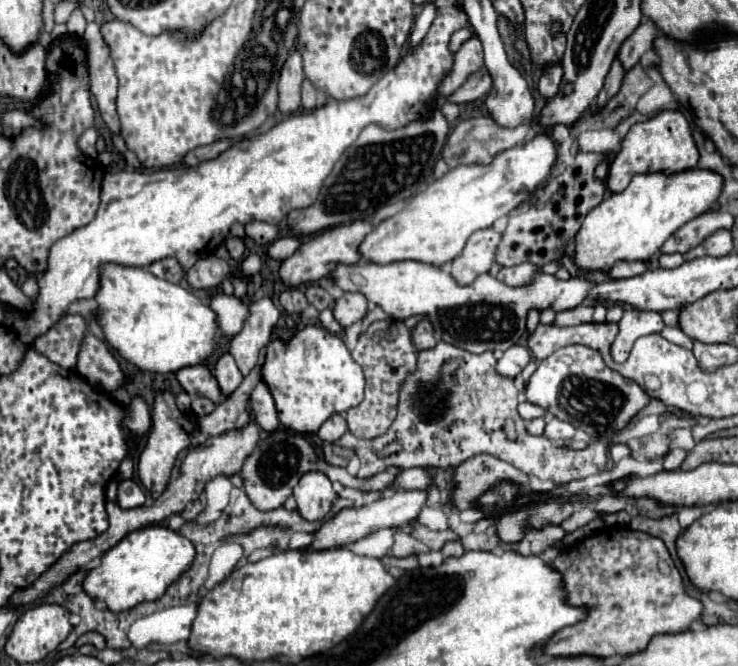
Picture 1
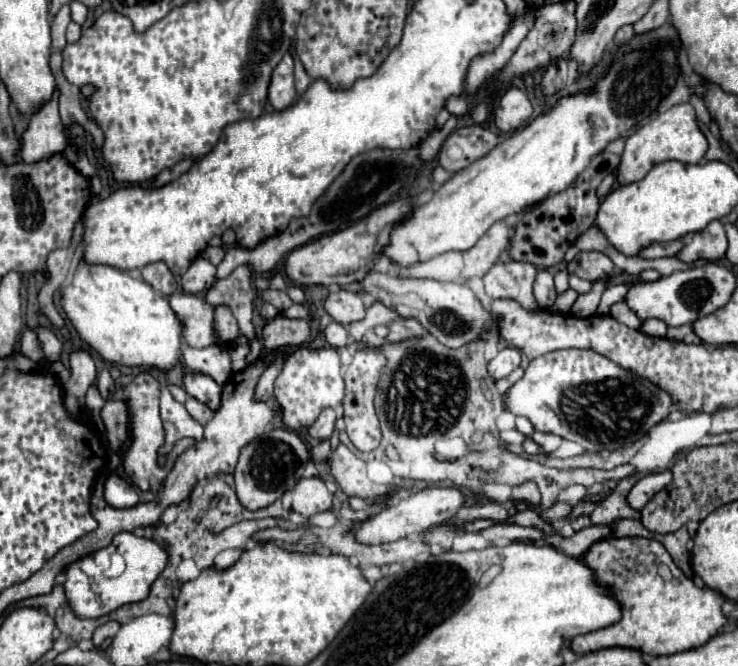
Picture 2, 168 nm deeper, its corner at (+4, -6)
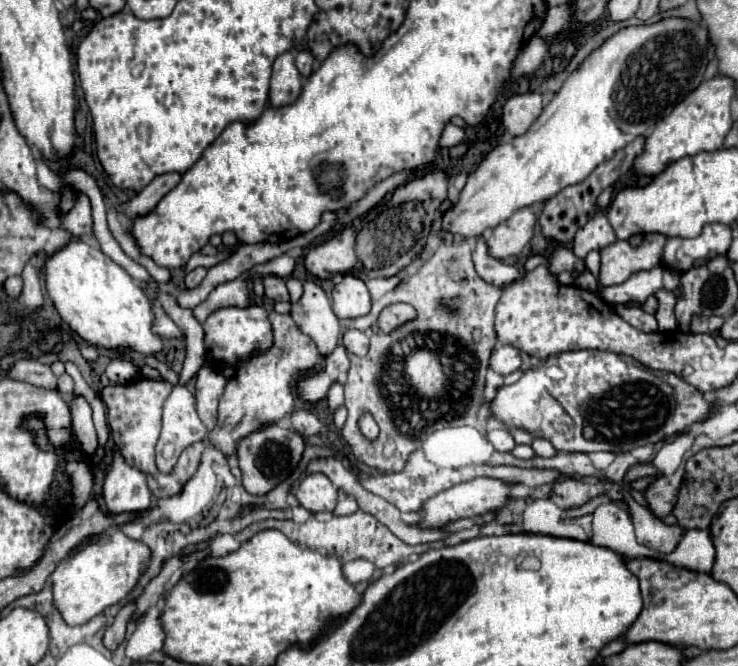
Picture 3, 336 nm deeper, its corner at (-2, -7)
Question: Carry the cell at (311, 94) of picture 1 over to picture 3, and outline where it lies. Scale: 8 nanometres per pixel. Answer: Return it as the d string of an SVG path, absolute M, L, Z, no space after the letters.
M308 50L298 54L298 58L296 58L296 66L298 66L298 70L300 70L300 74L302 74L304 80L312 74L312 70L314 70L312 64L314 64L314 58L312 58L312 54L310 54Z

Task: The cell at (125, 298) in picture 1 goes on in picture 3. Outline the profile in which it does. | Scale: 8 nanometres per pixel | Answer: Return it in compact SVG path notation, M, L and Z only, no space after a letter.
M70 242L46 262L46 290L62 320L88 344L108 350L134 350L140 354L158 354L164 340L152 332L152 300L102 250L84 242Z

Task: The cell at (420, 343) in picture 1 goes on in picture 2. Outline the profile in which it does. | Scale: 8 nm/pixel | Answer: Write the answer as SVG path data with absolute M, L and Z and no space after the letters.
M398 317L388 325L386 341L396 343L396 341L404 341L404 339L408 339L412 335L422 335L422 333L424 333L424 327L418 323L418 319L414 319L414 317L408 317L408 319Z

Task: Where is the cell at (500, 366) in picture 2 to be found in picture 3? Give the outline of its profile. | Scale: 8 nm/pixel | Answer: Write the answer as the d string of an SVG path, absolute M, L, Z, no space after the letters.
M500 346L496 348L496 352L492 352L490 356L490 368L494 372L498 372L500 376L508 376L510 372L518 370L522 364L520 358L520 350L514 346Z

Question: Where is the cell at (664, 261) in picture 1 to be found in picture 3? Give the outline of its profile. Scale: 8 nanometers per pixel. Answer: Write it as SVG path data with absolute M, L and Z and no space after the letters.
M656 266L652 270L640 270L632 274L624 284L602 288L602 298L610 304L644 302L658 290L676 290L678 282L680 282L678 272L670 272L670 268Z

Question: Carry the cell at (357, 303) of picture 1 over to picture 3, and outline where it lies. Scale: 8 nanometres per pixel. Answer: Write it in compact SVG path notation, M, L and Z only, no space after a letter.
M342 276L332 290L332 310L338 318L358 318L370 312L370 294L362 280Z

